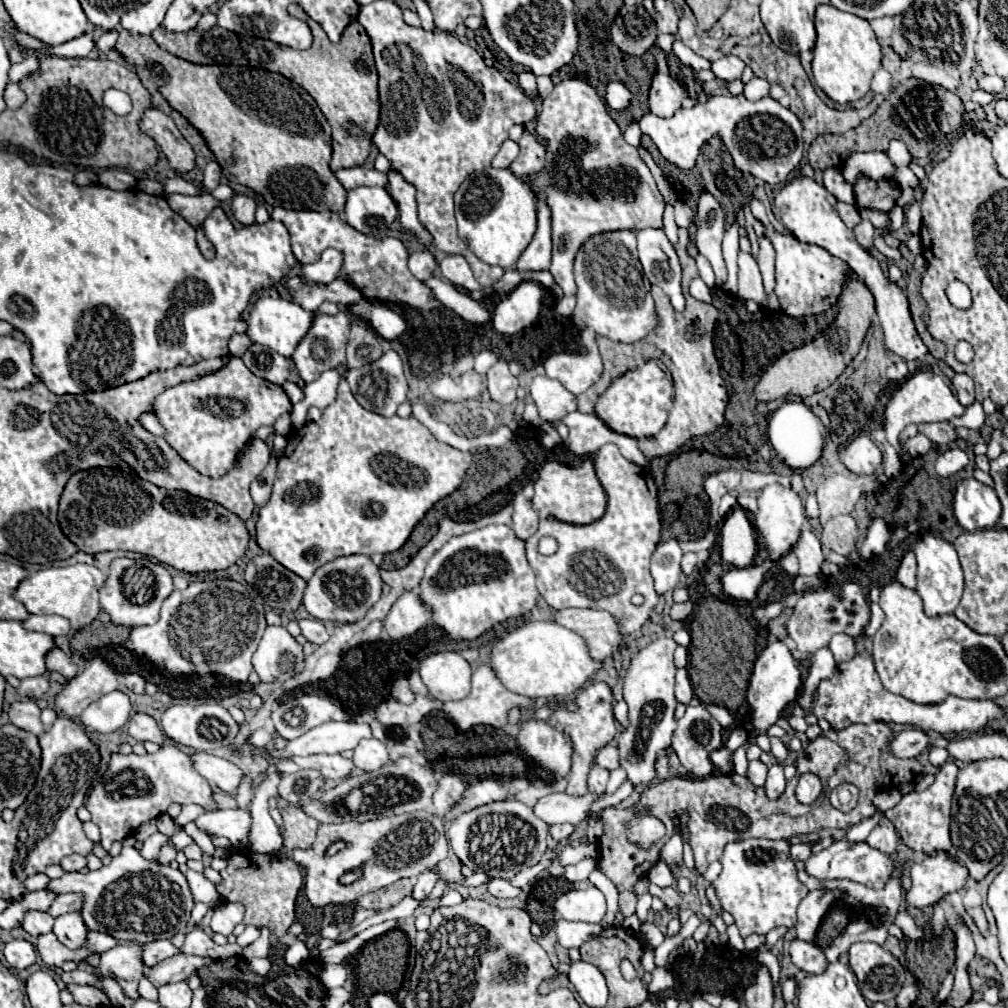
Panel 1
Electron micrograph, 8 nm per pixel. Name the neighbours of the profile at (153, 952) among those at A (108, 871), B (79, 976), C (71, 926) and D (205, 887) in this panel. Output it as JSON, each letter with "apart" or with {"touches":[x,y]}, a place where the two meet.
{"A":{"touches":[154,940]},"B":"apart","C":"apart","D":"apart"}

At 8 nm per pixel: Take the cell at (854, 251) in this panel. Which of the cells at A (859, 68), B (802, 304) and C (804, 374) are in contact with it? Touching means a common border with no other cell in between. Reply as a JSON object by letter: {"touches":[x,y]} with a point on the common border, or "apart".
{"A":"apart","B":{"touches":[827,250]},"C":{"touches":[871,293]}}

